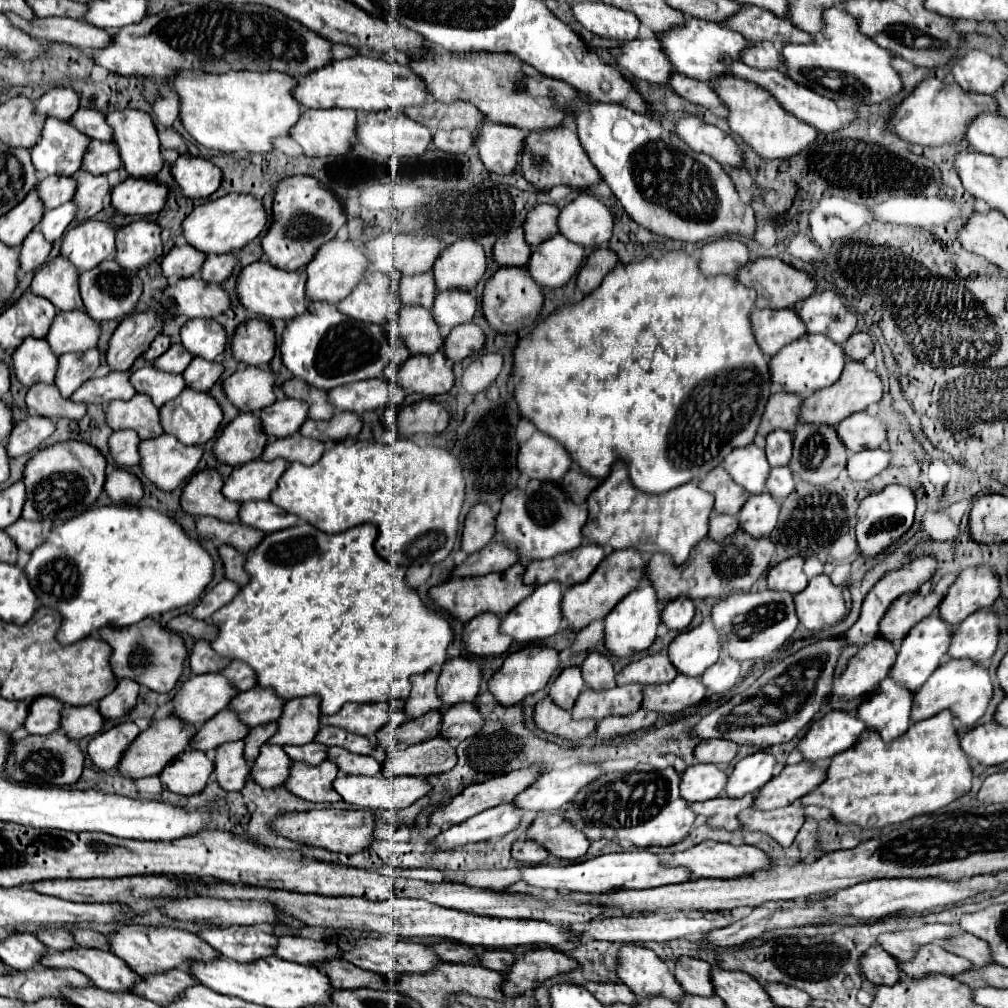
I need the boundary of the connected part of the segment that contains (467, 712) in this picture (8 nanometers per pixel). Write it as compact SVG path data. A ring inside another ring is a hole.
M459 702L445 710L443 714L443 730L441 736L455 740L465 740L469 736L475 736L485 724L485 718L475 702Z

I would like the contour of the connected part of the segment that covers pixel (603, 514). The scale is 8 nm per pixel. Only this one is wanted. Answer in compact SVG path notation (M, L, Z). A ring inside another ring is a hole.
M617 460L611 474L587 498L589 520L583 526L583 536L599 546L635 548L643 554L667 552L675 562L683 564L691 548L709 532L713 512L713 494L703 492L695 482L673 488L665 494L647 494L637 490L629 480L629 470L623 460Z

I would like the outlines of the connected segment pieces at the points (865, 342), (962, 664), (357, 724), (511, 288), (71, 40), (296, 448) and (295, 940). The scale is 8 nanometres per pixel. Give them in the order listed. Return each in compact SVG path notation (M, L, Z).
M855 332L847 340L845 350L851 360L865 360L873 352L873 338L867 332Z
M967 658L963 660L949 660L935 670L935 674L915 692L915 710L911 714L911 720L925 720L941 710L951 710L965 726L977 724L977 720L985 714L989 702L993 698L993 684L989 678L989 670L977 662L971 662Z
M373 702L373 704L347 704L339 714L321 716L321 724L339 726L345 730L351 730L361 736L375 736L395 714L395 724L401 726L407 720L407 714L403 712L405 702Z
M519 266L499 268L485 284L483 314L497 332L511 334L527 326L533 326L541 314L541 308L543 308L543 292L541 292L541 286L531 278L529 268L519 268Z
M5 12L5 16L11 20L11 24L25 34L31 34L33 38L39 40L51 40L51 42L61 42L85 50L93 48L103 48L111 40L111 34L105 30L99 30L91 24L85 24L81 20L73 18L35 18L31 22L19 18L17 14Z
M301 432L287 436L287 438L275 438L271 440L263 450L263 460L275 460L283 458L287 462L301 462L301 464L315 464L321 454L325 452L325 444L315 438L307 438Z
M279 936L275 956L299 964L315 964L321 960L337 958L341 950L333 942L315 942L301 936Z

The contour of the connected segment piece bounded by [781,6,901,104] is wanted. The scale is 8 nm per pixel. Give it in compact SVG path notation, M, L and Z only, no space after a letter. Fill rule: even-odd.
M831 6L823 10L823 30L821 30L821 42L809 42L809 44L785 44L781 50L783 56L783 72L787 78L791 78L797 84L803 84L821 96L827 98L849 98L851 104L877 104L891 96L895 96L901 90L899 74L891 68L891 52L875 46L869 38L863 38L859 34L857 22L841 8ZM817 70L827 72L835 70L843 78L843 86L839 90L823 88L817 76Z

